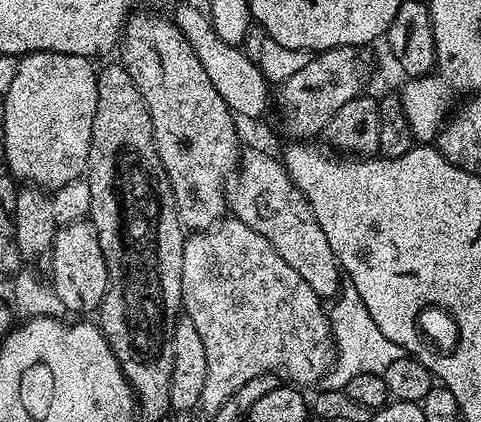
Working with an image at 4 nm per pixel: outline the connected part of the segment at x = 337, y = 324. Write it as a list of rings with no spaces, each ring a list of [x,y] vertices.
[[[348,278],[342,281],[338,297],[333,305],[335,306],[330,307],[328,315],[335,359],[333,367],[326,373],[323,380],[328,389],[344,389],[348,380],[359,376],[360,373],[385,374],[391,364],[404,357],[405,351],[402,347],[395,344],[394,341],[387,340],[383,332],[380,332],[379,326],[375,324],[375,320],[372,320],[370,313],[367,312],[358,289]]]

